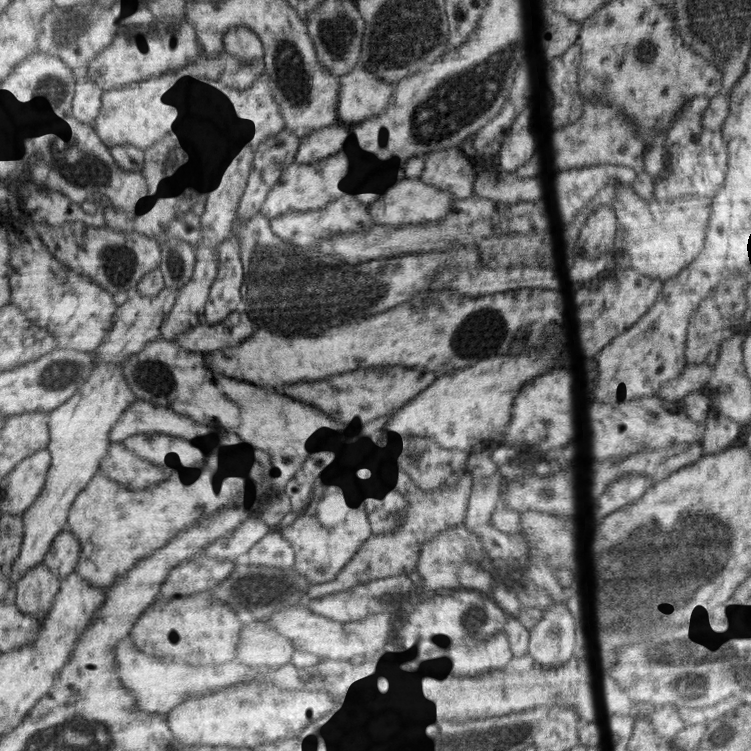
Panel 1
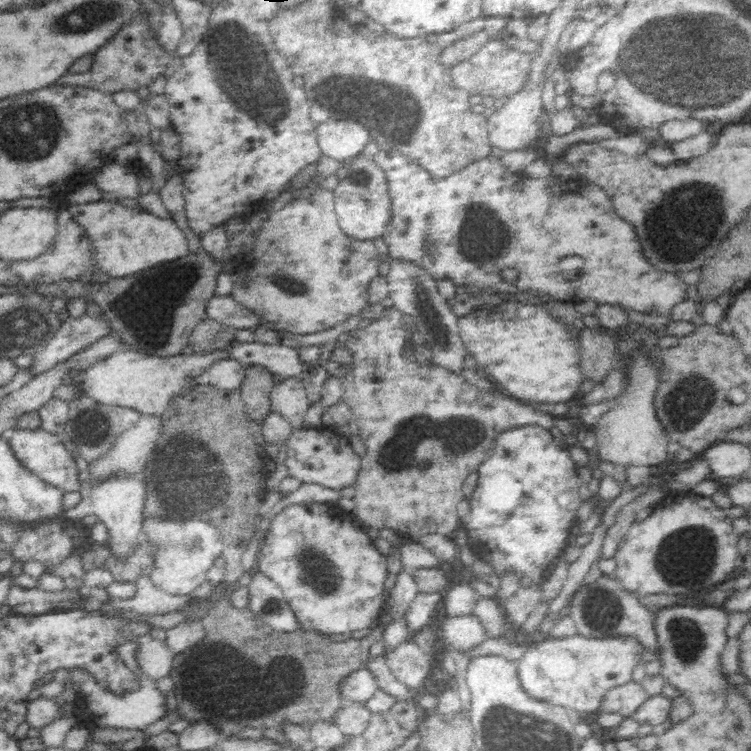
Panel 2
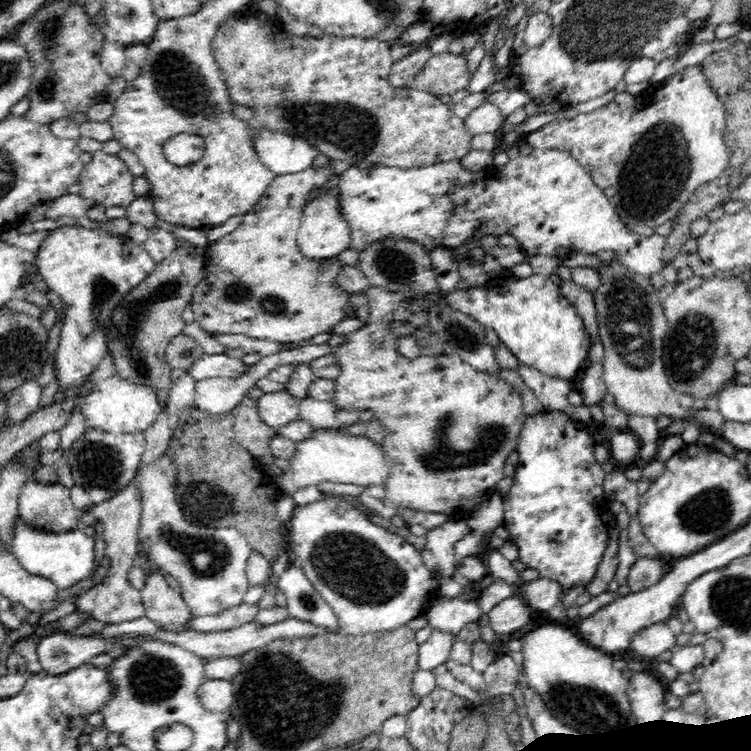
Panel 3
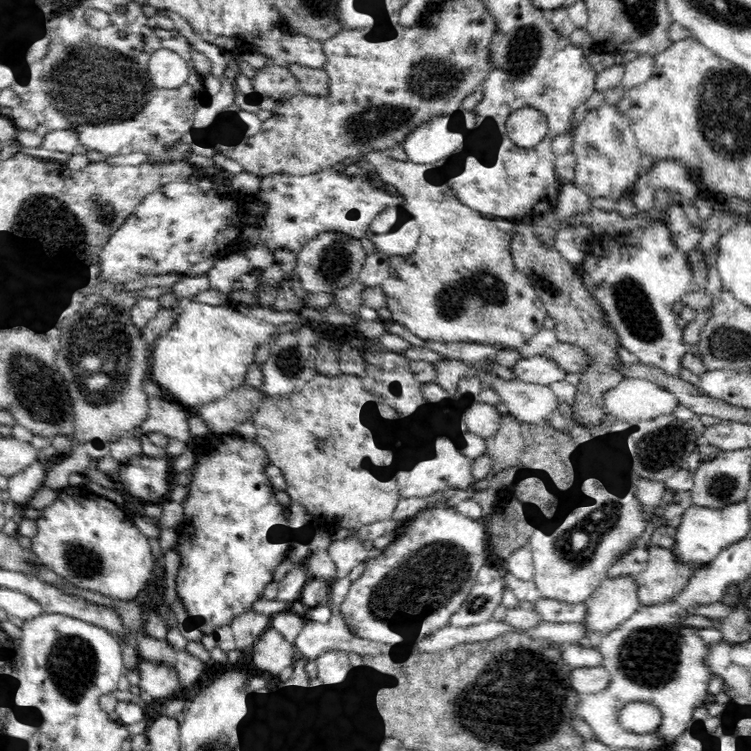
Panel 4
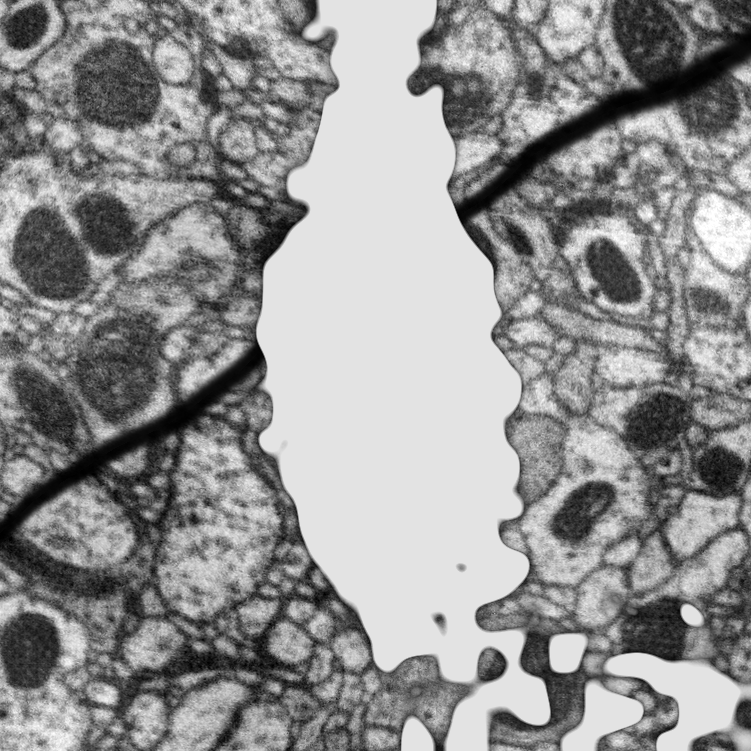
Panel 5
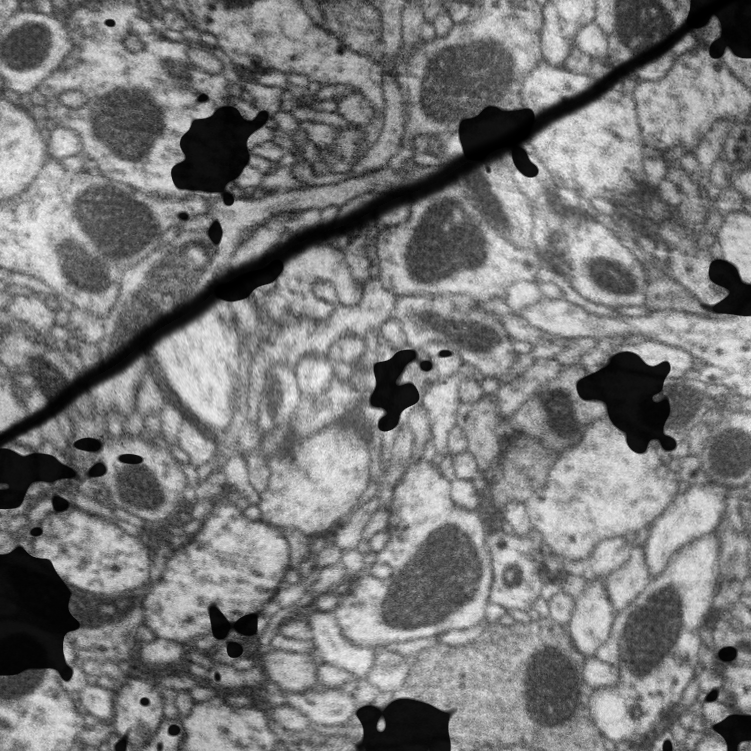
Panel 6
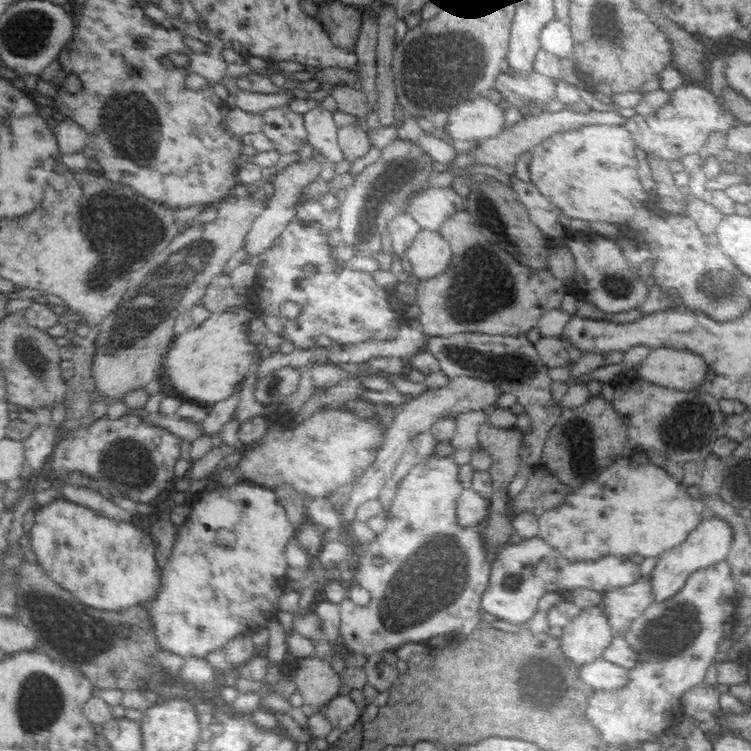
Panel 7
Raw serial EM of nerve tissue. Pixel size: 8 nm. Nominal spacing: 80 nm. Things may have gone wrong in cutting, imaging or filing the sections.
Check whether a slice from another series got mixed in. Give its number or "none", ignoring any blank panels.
1

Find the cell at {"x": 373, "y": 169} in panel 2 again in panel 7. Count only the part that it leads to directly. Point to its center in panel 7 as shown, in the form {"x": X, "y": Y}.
{"x": 430, "y": 253}

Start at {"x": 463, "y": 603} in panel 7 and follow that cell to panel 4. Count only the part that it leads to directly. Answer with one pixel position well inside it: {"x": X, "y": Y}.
{"x": 406, "y": 591}

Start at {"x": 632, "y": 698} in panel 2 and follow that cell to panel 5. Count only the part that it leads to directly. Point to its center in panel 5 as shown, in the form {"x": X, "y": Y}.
{"x": 146, "y": 651}

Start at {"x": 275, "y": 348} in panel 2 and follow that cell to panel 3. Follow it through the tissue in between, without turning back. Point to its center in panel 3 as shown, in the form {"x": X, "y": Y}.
{"x": 208, "y": 366}

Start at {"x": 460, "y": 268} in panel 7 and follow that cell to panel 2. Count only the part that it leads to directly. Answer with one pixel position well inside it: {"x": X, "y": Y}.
{"x": 305, "y": 276}

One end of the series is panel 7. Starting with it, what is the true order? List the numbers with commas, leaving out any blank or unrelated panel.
7, 6, 5, 4, 3, 2

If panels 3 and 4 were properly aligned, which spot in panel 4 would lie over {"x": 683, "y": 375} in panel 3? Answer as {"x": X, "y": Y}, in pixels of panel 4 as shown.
{"x": 58, "y": 417}

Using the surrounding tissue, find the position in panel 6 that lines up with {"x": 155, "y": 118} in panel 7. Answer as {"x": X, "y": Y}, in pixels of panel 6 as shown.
{"x": 156, "y": 128}

